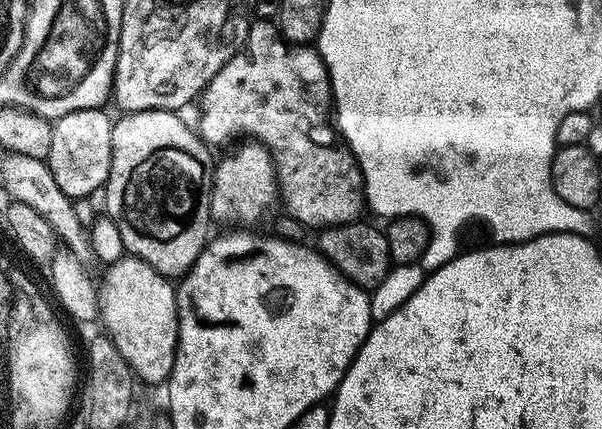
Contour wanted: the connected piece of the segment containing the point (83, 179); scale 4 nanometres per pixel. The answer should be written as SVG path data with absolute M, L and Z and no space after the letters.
M88 108L75 110L71 114L63 114L52 121L51 150L48 166L55 182L59 182L59 190L70 198L92 197L97 191L104 189L105 180L111 170L111 134L114 121L109 120L105 110Z

